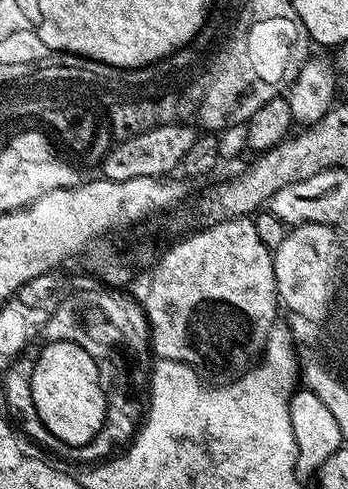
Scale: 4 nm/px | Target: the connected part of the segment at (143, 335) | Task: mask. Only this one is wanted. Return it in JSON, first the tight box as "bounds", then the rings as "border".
{"bounds":[41,286,152,462],"border":[[[106,286],[75,291],[51,309],[41,331],[45,341],[68,341],[80,345],[92,355],[101,373],[106,396],[106,421],[89,445],[88,452],[94,462],[113,455],[134,438],[144,412],[139,388],[143,389],[149,383],[152,368],[150,328],[145,307],[120,292],[123,291]]]}

